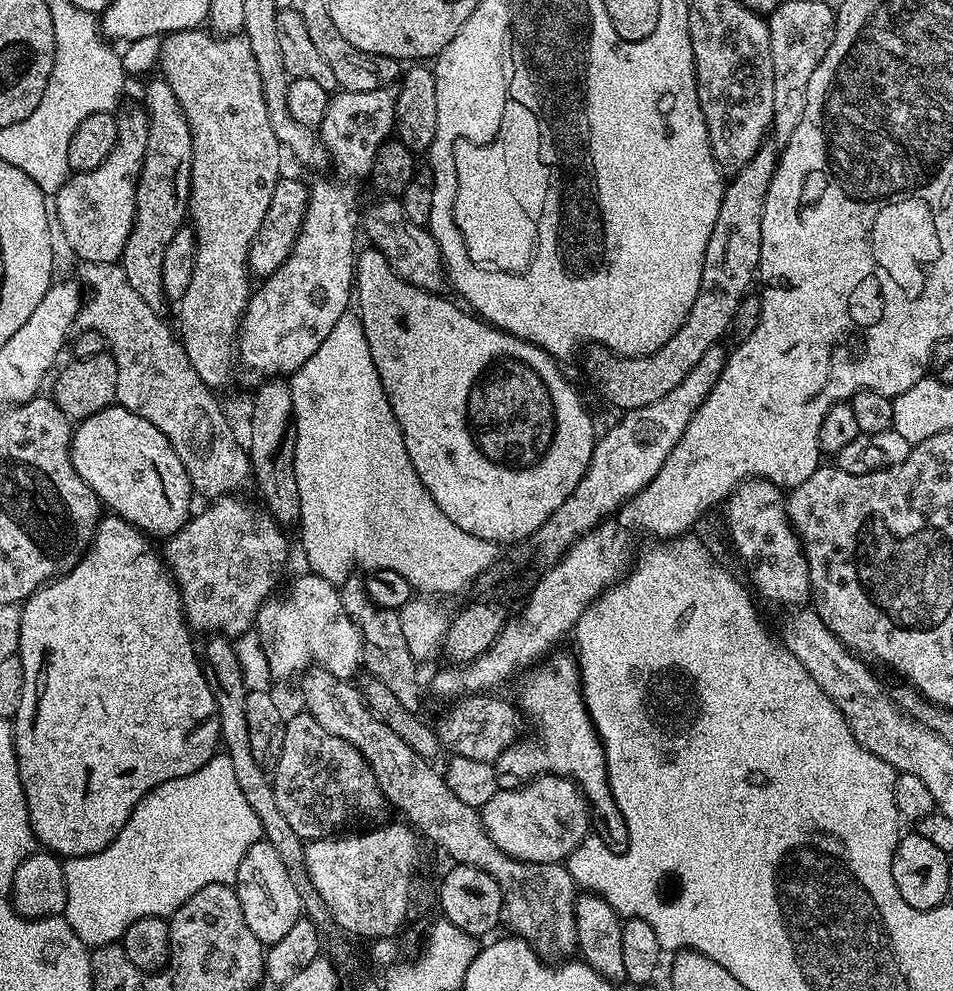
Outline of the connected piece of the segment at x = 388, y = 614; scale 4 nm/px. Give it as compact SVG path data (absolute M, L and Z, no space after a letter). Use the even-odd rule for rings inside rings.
M353 574L344 579L339 585L342 606L346 614L353 620L354 626L360 630L363 644L363 667L367 675L378 678L383 682L398 702L406 706L406 710L419 713L420 708L420 676L416 673L418 662L410 654L410 646L406 646L406 634L402 634L402 622L397 609L378 606L368 597L366 580L363 575Z

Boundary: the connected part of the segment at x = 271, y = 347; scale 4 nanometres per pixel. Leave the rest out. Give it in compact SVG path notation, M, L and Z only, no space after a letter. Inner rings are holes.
M316 180L311 181L310 184L310 191L308 193L308 209L306 210L306 214L304 215L304 221L302 222L302 230L298 234L298 242L294 242L294 250L290 250L290 258L286 258L286 262L282 262L282 266L278 266L278 270L274 270L274 274L270 274L261 284L260 289L253 291L248 298L248 305L246 306L246 310L244 311L244 317L240 319L240 330L238 333L238 339L236 341L236 351L238 353L238 364L239 367L242 369L245 368L248 371L248 380L252 383L252 386L259 385L261 382L269 379L269 378L284 378L287 377L289 374L296 372L302 366L302 362L306 362L306 358L310 358L310 354L314 354L314 350L318 350L318 346L322 346L322 342L324 339L328 337L330 334L330 330L334 330L334 325L338 323L338 318L342 318L343 316L349 315L350 308L348 308L348 303L351 305L354 300L354 281L356 278L356 257L358 255L358 247L356 248L356 232L358 236L358 229L361 227L362 224L362 212L361 209L358 207L356 209L356 192L354 189L351 188L350 185L347 184L344 180Z

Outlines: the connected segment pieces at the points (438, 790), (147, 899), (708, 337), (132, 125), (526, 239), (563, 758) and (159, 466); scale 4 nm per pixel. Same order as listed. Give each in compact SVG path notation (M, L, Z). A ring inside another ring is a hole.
M313 666L303 673L301 684L298 684L300 692L303 693L307 715L313 716L321 726L326 726L330 734L338 734L338 738L346 738L366 758L378 786L384 791L384 799L388 801L393 809L401 808L404 811L403 819L425 841L433 840L444 852L449 852L455 863L474 866L478 870L486 870L498 882L502 890L502 914L500 915L503 927L509 928L513 937L522 939L530 945L537 954L548 962L564 962L575 957L578 952L576 941L576 898L578 885L572 880L567 867L563 863L558 864L531 864L521 860L511 860L486 834L484 824L480 821L480 813L475 808L466 806L455 796L454 790L444 780L439 771L432 769L433 765L423 760L390 726L386 726L364 703L363 695L355 683L347 679L340 679L334 674L328 673L326 669Z
M227 754L211 756L202 767L188 776L162 782L138 802L126 826L108 848L89 856L70 856L63 861L66 882L66 906L63 919L78 934L83 944L114 944L134 922L147 916L171 917L202 886L235 885L242 854L263 837L262 822L250 810L250 802L238 790L234 765Z
M766 142L758 150L758 154L754 154L754 158L750 158L750 162L746 162L746 166L739 168L731 177L732 180L727 181L722 207L718 210L718 219L714 222L710 242L706 242L706 258L702 262L702 282L698 290L698 298L694 298L694 306L690 306L690 314L686 314L686 322L682 322L678 334L674 334L674 338L670 338L670 342L666 342L658 351L649 356L621 356L613 352L611 348L599 346L589 347L583 353L583 355L585 354L585 374L592 379L593 386L614 407L620 408L619 410L641 408L658 402L658 398L666 398L666 394L670 394L670 390L674 390L674 386L678 386L678 382L682 382L682 378L686 378L686 374L690 374L690 370L694 370L694 366L701 360L702 354L706 354L706 350L710 350L710 346L720 344L723 341L723 336L728 332L728 327L733 327L736 316L742 310L743 304L740 303L743 302L752 280L754 284L758 276L760 255L762 254L762 210L766 202L766 190L770 190L770 182L776 173L777 163L777 145Z
M121 107L115 113L118 126L118 142L114 142L114 150L98 166L89 172L72 172L66 183L54 194L54 220L60 223L60 232L66 243L72 247L77 261L117 263L123 257L124 247L130 238L130 230L136 217L136 187L142 170L142 162L146 158L146 138L148 137L148 118L143 107Z
M497 131L492 136L492 141L489 144L471 144L468 138L461 138L454 142L454 172L456 174L456 181L458 182L458 194L454 198L454 214L456 215L456 225L458 230L462 234L464 239L464 250L467 259L472 260L479 268L487 268L489 272L503 272L505 274L510 272L523 272L529 264L532 263L532 257L536 254L536 245L538 241L532 237L532 224L530 220L526 218L524 210L518 206L518 202L514 200L510 188L508 188L508 182L506 182L506 176L504 176L504 136Z
M572 654L558 657L556 665L548 663L540 662L527 669L519 681L518 707L527 719L529 716L536 723L536 728L540 731L540 744L536 740L525 739L504 751L494 765L498 782L501 788L521 788L538 776L567 776L584 791L584 797L588 800L589 809L598 825L599 835L603 836L609 848L613 852L626 852L626 822L610 790L604 747L592 725L584 694L580 690L580 665Z
M119 406L90 414L75 425L72 461L109 513L121 516L149 537L173 536L188 523L193 511L192 483L174 446L146 418Z

